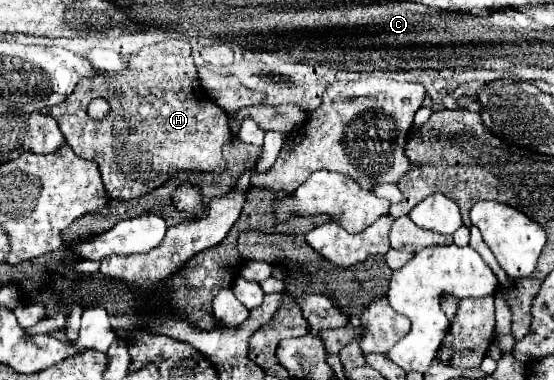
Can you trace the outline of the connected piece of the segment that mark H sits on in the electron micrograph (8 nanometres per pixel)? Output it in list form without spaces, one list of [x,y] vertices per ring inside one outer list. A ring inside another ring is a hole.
[[[170,31],[160,43],[142,47],[138,53],[128,55],[126,61],[130,67],[122,75],[110,73],[110,77],[100,75],[96,79],[80,79],[78,85],[84,85],[84,89],[76,87],[64,103],[50,107],[50,115],[58,121],[66,143],[76,151],[76,155],[82,157],[82,153],[94,153],[96,163],[100,163],[100,173],[108,195],[112,199],[136,199],[184,171],[224,171],[226,163],[222,159],[222,145],[232,137],[228,115],[210,97],[204,97],[206,91],[200,85],[186,33]],[[94,97],[104,97],[112,105],[112,113],[102,121],[96,121],[86,113],[86,107]]]

